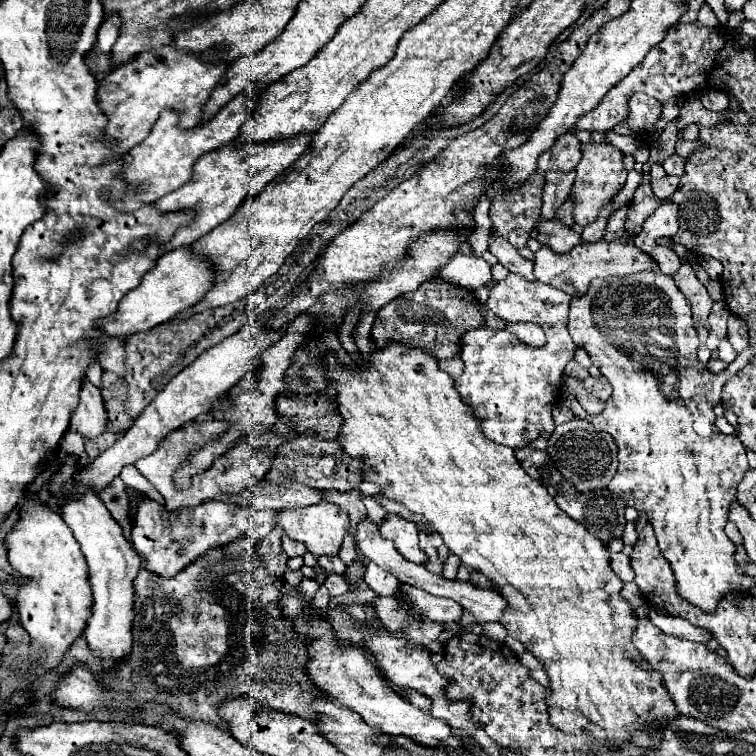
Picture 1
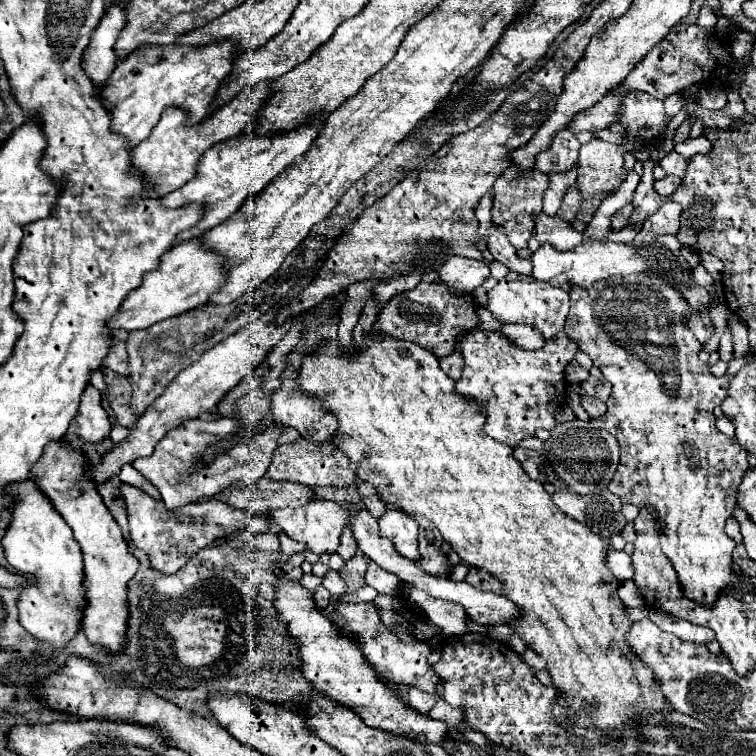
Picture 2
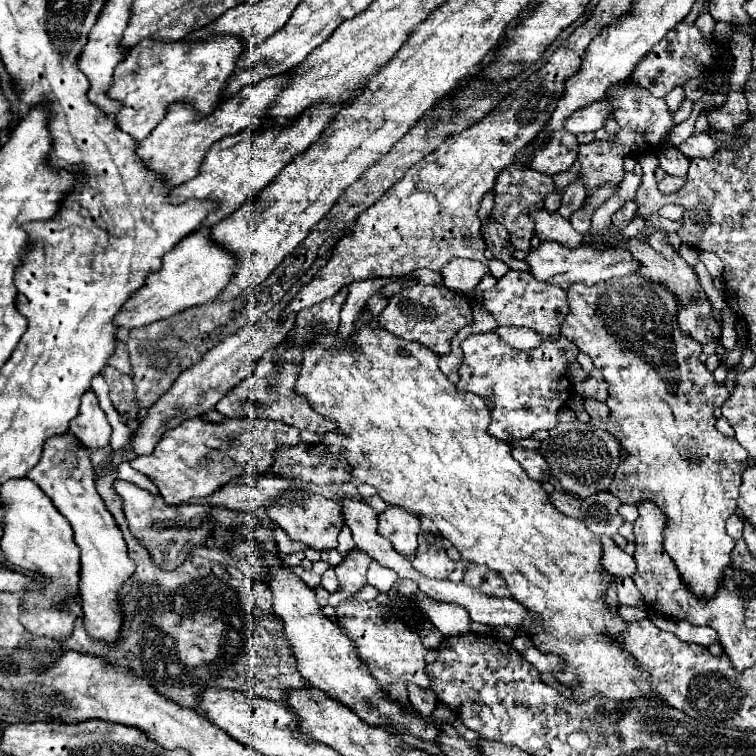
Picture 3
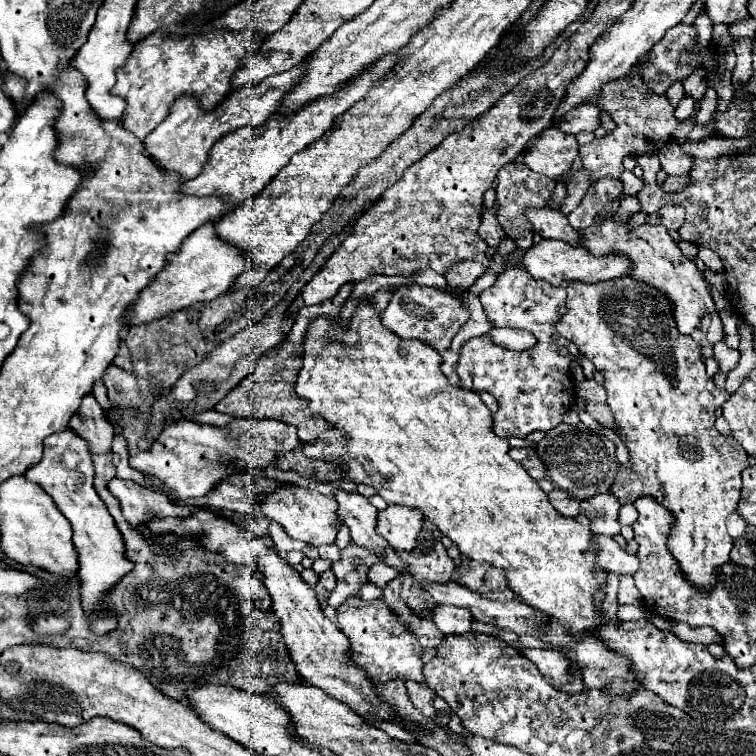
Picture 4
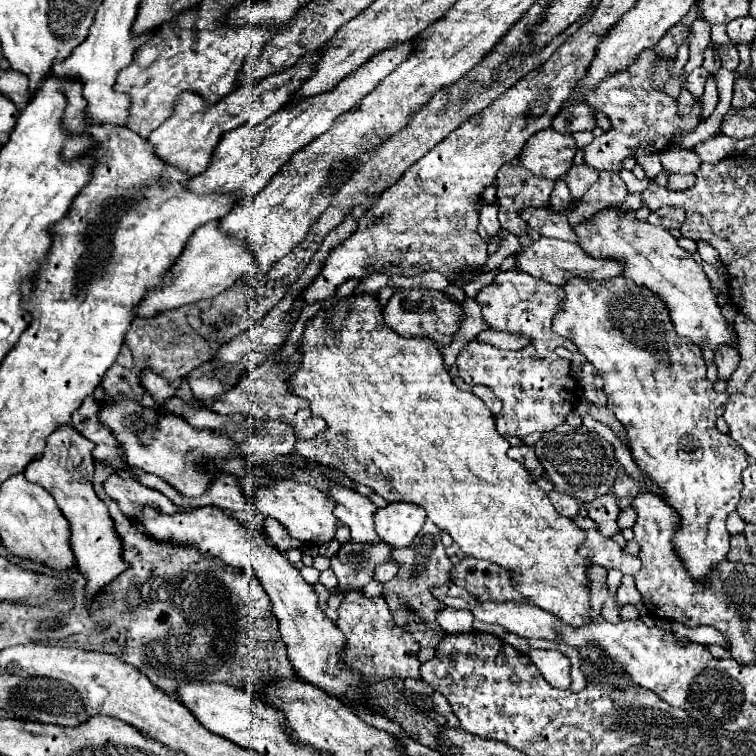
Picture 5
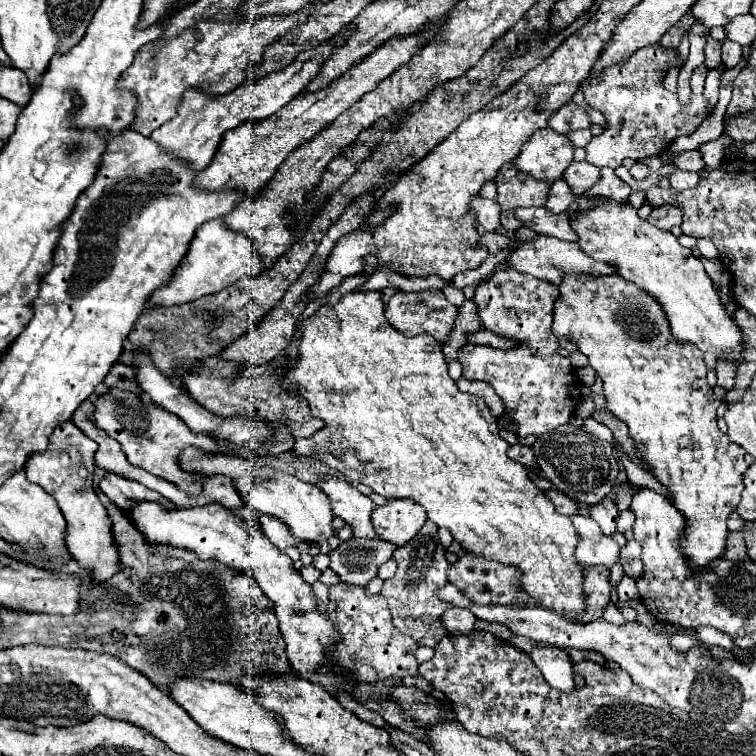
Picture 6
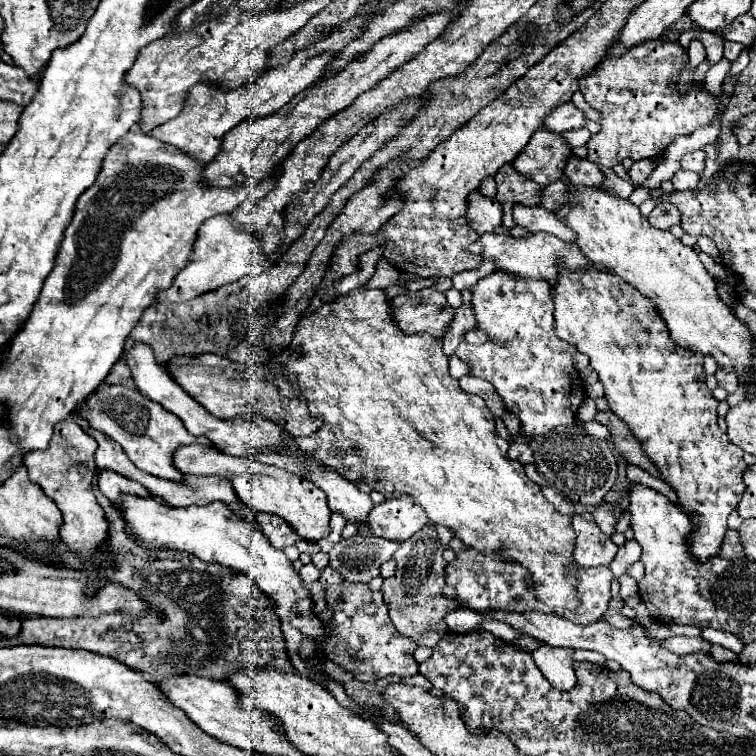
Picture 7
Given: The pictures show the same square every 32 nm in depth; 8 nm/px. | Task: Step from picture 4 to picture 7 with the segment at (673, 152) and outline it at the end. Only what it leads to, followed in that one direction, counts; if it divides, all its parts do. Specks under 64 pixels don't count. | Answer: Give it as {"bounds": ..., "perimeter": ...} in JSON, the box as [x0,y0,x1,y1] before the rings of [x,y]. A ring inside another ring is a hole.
{"bounds":[680,150,706,174],"perimeter":[[[696,150],[696,152],[690,152],[690,154],[684,154],[680,164],[684,170],[692,170],[696,174],[702,174],[704,172],[704,166],[706,166],[706,152],[704,150]]]}

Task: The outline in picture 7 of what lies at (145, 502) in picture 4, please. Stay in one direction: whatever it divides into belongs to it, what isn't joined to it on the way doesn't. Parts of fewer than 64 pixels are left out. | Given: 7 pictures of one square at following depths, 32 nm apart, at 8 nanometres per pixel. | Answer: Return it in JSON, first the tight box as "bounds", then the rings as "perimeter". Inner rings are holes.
{"bounds":[98,470,150,504],"perimeter":[[[100,470],[98,488],[114,504],[120,502],[120,492],[134,494],[134,496],[150,496],[148,490],[142,484],[138,484],[134,480],[128,480],[128,478],[124,478],[122,474],[118,474],[114,470]]]}

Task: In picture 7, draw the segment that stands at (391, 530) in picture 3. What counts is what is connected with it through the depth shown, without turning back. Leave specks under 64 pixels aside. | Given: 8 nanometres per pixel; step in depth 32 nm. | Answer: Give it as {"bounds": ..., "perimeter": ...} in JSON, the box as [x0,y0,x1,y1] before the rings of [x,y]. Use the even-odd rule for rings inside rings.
{"bounds":[368,496,428,542],"perimeter":[[[410,496],[390,498],[372,508],[368,526],[374,536],[404,542],[404,536],[414,536],[428,524],[428,516]]]}

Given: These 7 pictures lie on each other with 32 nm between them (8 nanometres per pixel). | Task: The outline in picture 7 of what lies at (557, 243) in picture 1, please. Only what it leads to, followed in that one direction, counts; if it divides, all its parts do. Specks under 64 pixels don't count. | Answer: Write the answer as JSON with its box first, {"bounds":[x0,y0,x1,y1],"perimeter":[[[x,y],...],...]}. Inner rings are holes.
{"bounds":[514,204,576,242],"perimeter":[[[516,204],[514,218],[516,218],[516,226],[522,226],[530,232],[548,232],[548,234],[552,234],[552,236],[556,236],[564,242],[574,242],[576,240],[576,232],[568,230],[566,224],[556,220],[554,212],[550,212],[542,206]]]}

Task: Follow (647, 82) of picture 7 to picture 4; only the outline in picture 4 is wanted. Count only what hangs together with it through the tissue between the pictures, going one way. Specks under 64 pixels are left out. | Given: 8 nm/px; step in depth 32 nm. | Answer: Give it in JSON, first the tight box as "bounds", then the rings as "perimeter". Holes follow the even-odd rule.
{"bounds":[580,64,680,180],"perimeter":[[[640,64],[632,68],[632,72],[624,80],[612,80],[612,84],[604,84],[604,92],[592,100],[592,104],[600,106],[610,118],[616,122],[616,130],[602,138],[594,138],[590,144],[580,146],[580,158],[584,168],[592,174],[594,180],[600,176],[620,178],[622,174],[622,160],[624,156],[642,156],[648,152],[660,152],[672,138],[674,130],[680,126],[680,120],[674,116],[674,106],[666,96],[656,96],[640,76]]]}

